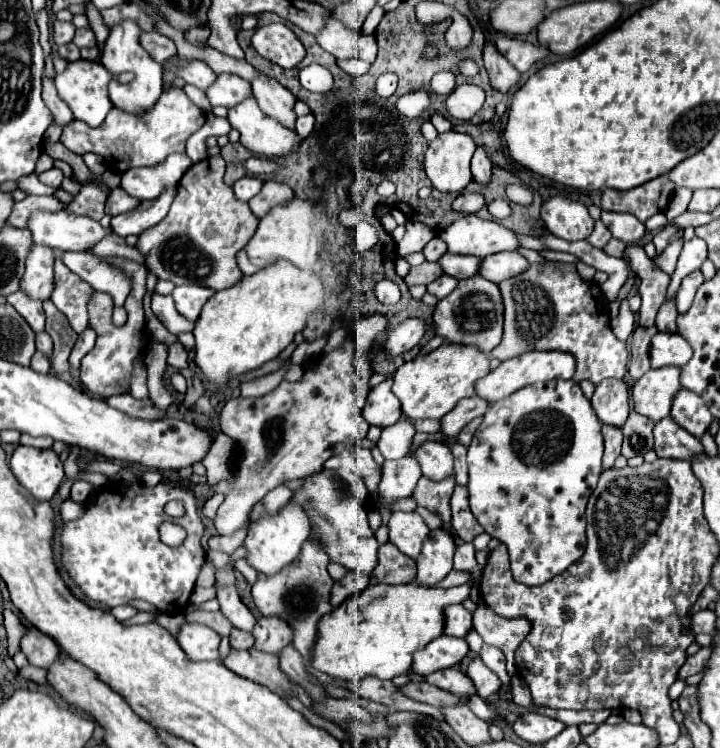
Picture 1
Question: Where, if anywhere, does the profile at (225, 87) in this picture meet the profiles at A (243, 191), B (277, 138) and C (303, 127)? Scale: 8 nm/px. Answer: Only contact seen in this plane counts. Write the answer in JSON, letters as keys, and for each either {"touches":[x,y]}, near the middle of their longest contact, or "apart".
{"A":"apart","B":{"touches":[241,100]},"C":"apart"}

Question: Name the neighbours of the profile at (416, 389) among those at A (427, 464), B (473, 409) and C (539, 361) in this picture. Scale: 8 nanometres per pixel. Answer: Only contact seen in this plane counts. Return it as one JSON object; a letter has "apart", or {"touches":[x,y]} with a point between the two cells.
{"A":"apart","B":{"touches":[456,405]},"C":{"touches":[479,379]}}

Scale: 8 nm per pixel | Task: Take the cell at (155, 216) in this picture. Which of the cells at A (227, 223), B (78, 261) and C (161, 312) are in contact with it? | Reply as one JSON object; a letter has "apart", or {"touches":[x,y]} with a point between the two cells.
{"A":{"touches":[165,215]},"B":"apart","C":"apart"}

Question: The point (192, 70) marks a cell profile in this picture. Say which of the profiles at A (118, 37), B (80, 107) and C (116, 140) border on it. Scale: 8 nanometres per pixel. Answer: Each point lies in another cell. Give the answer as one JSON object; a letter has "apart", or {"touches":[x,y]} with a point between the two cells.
{"A":"apart","B":"apart","C":{"touches":[179,68]}}

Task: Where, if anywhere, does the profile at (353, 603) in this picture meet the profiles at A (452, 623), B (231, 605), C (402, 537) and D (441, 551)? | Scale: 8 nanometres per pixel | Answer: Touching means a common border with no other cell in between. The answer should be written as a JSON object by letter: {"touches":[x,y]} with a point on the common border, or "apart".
{"A":{"touches":[444,616]},"B":"apart","C":"apart","D":{"touches":[423,585]}}

